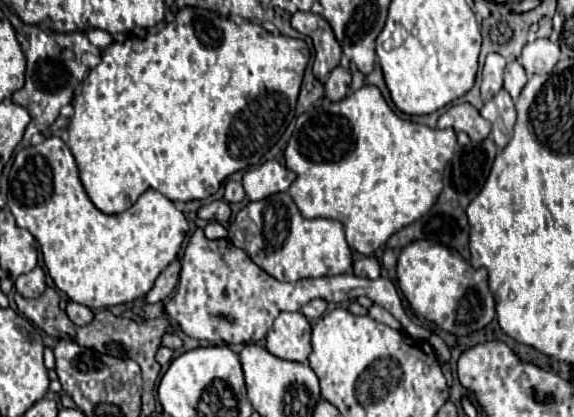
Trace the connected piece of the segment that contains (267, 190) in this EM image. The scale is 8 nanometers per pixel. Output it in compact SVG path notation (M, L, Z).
M269 160L243 174L243 188L249 200L263 200L271 194L287 192L287 188L295 182L295 178L297 174L289 170L287 180L287 168L281 166L277 160Z

